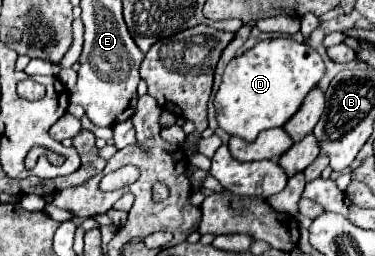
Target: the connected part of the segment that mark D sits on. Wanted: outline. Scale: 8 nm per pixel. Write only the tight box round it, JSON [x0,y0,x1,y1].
[214,37,324,143]

